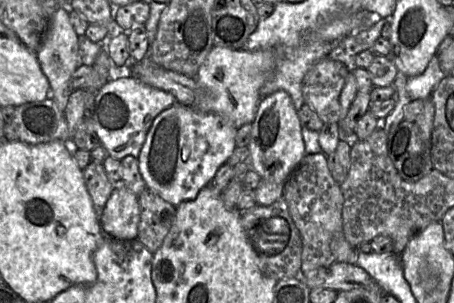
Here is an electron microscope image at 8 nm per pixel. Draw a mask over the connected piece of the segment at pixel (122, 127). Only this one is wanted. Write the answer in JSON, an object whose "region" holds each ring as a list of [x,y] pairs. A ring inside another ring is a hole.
{"region":[[[118,76],[109,79],[95,95],[93,106],[93,128],[108,156],[121,160],[130,155],[138,157],[155,117],[177,102],[171,93],[149,86],[133,76]]]}

